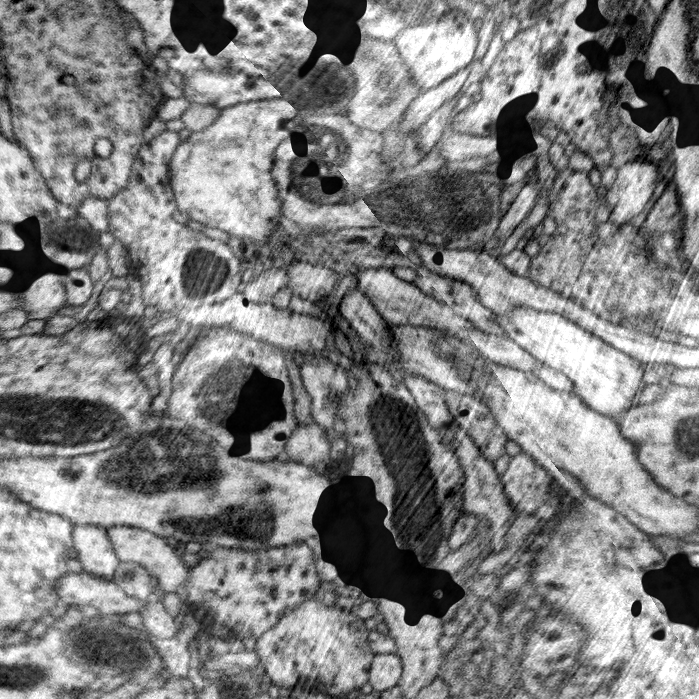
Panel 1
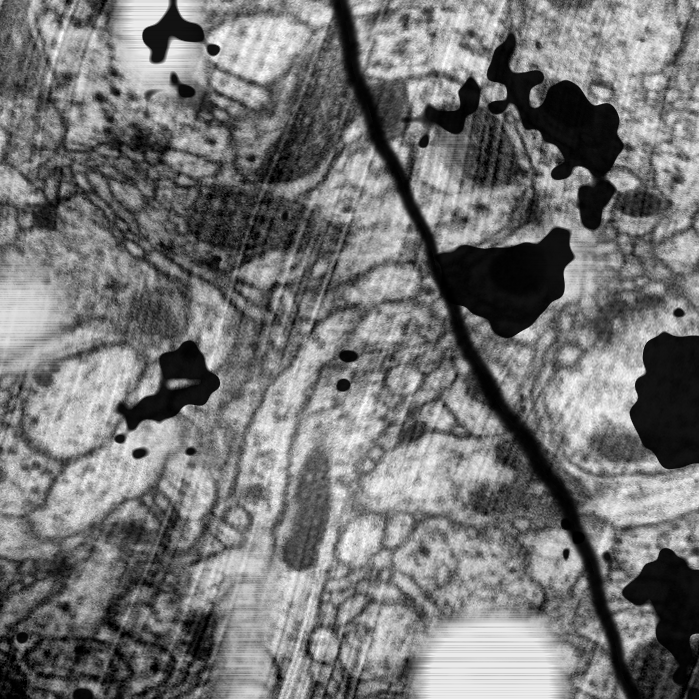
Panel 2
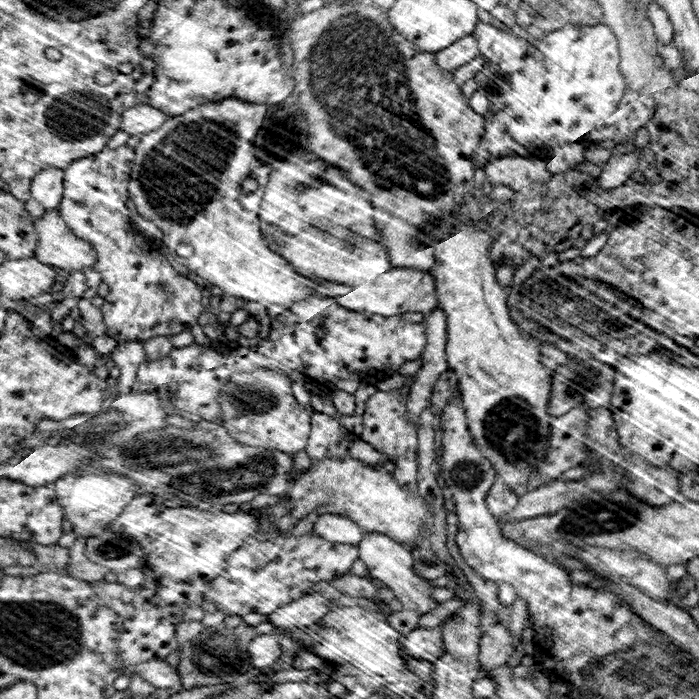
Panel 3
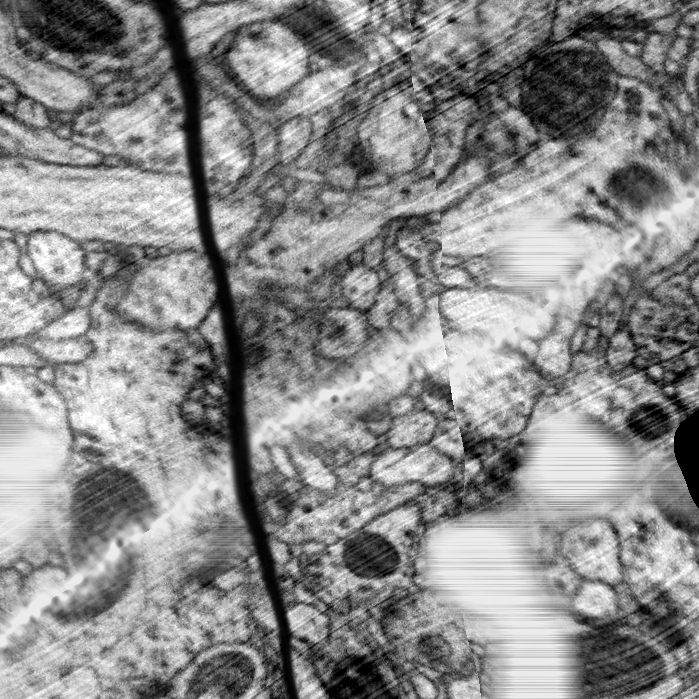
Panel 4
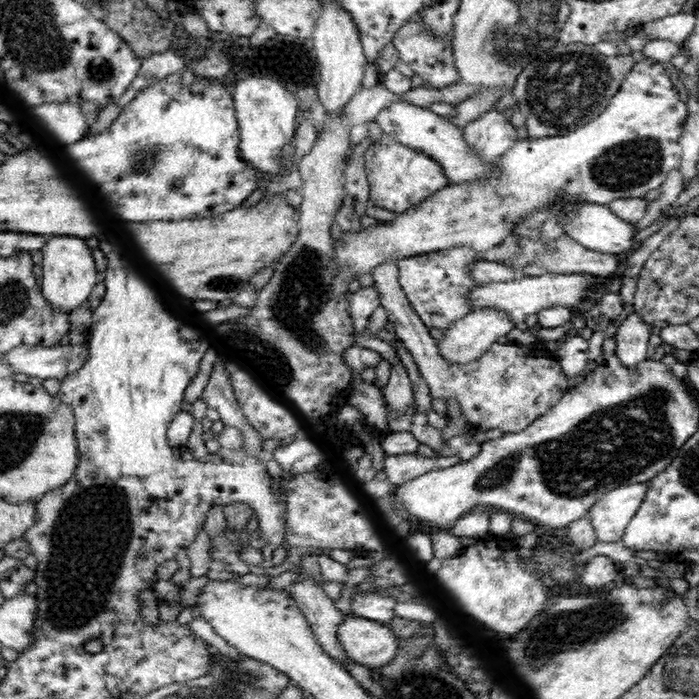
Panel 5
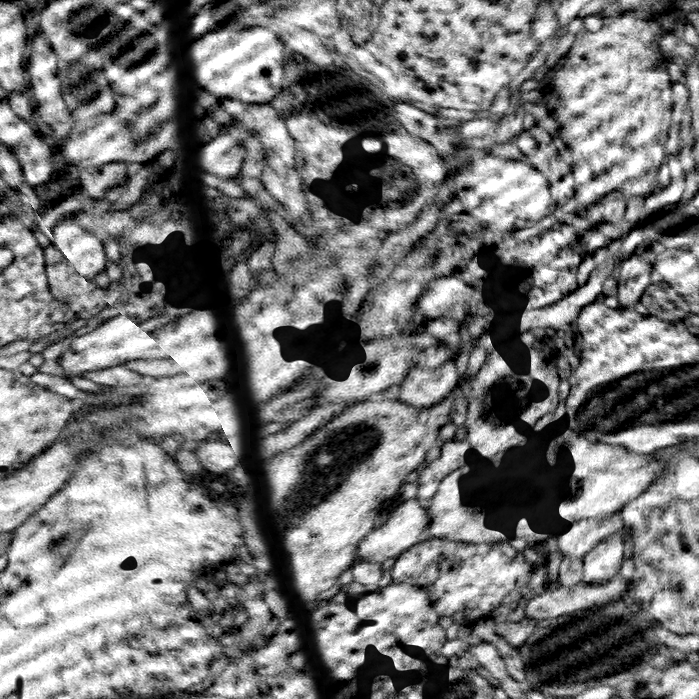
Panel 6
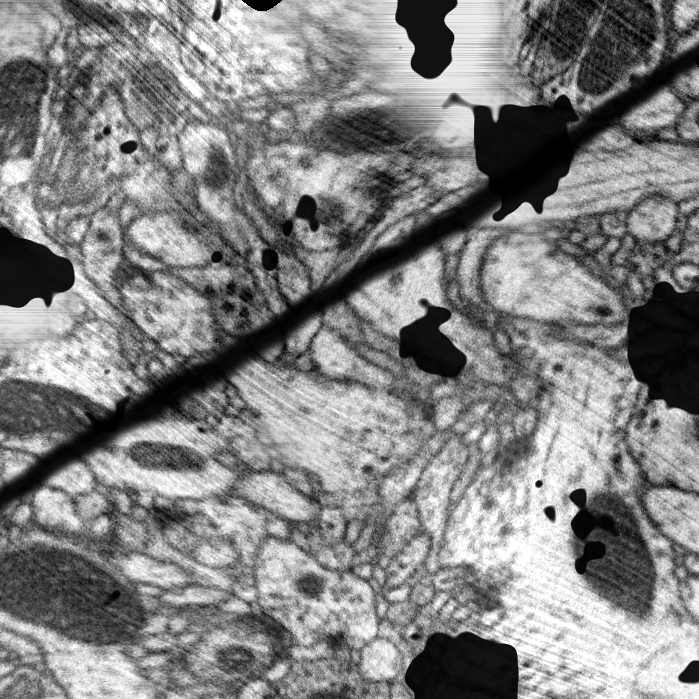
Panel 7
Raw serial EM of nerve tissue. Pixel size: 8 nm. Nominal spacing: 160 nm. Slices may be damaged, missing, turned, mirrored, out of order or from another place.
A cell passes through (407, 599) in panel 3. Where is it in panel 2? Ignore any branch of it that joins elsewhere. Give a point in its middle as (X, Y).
(362, 537)

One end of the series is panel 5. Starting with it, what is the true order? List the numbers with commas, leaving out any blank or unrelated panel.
5, 4, 7, 6, 1, 2, 3

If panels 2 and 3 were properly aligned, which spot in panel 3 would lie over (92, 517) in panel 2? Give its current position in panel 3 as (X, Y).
(634, 509)

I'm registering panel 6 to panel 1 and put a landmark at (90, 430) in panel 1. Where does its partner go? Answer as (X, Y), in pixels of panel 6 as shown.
(608, 415)

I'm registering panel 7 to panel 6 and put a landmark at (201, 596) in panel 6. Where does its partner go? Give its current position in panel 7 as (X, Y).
(496, 611)

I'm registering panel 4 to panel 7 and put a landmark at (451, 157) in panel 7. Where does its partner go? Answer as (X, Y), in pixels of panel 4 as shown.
(275, 93)

